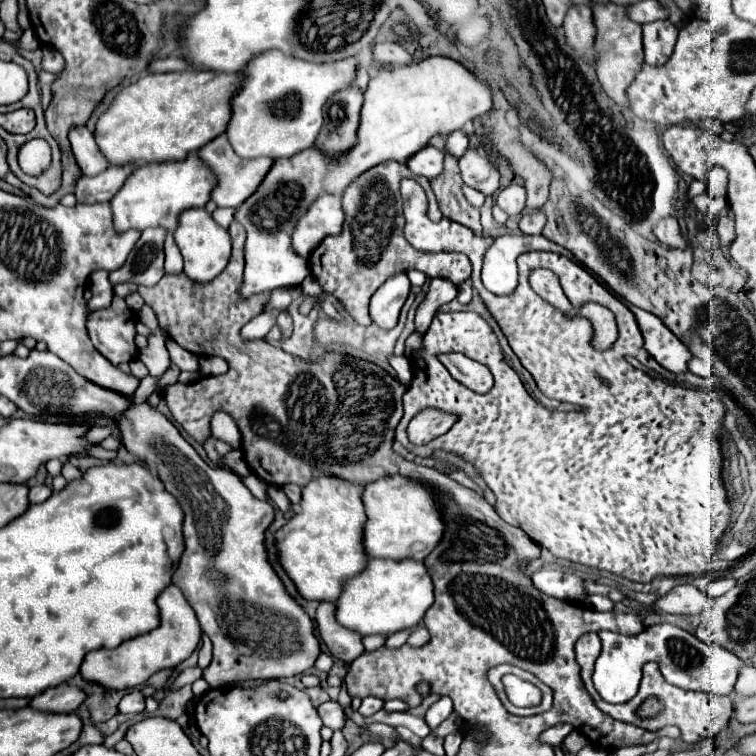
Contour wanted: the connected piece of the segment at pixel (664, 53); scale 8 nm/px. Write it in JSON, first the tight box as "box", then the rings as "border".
{"box":[643,19,679,65],"border":[[[663,19],[663,21],[653,21],[643,25],[643,51],[645,51],[645,61],[649,65],[663,65],[677,43],[679,29]]]}

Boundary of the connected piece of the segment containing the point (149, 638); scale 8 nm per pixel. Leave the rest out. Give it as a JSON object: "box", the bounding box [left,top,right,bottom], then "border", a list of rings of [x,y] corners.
{"box":[81,583,201,691],"border":[[[173,583],[159,593],[157,607],[159,607],[159,627],[155,627],[149,633],[127,639],[115,649],[97,649],[89,653],[81,665],[81,677],[89,683],[101,685],[103,689],[123,691],[145,683],[159,669],[171,669],[177,667],[181,661],[185,661],[201,641],[201,627],[193,609],[185,601],[181,589]]]}

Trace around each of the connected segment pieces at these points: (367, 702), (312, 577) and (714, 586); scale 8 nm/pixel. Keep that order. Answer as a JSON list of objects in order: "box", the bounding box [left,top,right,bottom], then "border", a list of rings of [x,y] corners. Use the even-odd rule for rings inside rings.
[{"box":[359,697,383,717],"border":[[[367,697],[367,699],[363,699],[363,703],[361,703],[361,707],[359,707],[359,713],[363,715],[363,717],[371,717],[375,711],[379,711],[383,707],[383,701],[381,699],[375,699],[375,697]]]},{"box":[275,477,367,601],"border":[[[331,477],[311,481],[303,487],[301,513],[295,513],[275,533],[279,565],[305,601],[335,601],[341,591],[341,581],[365,567],[367,557],[361,549],[361,529],[365,523],[361,491],[359,485]]]},{"box":[707,577,737,599],"border":[[[733,577],[715,579],[715,581],[711,581],[711,583],[709,583],[709,587],[707,587],[707,595],[709,595],[711,599],[717,599],[717,597],[725,595],[725,593],[735,585],[735,583],[737,583],[737,579],[733,579]]]}]

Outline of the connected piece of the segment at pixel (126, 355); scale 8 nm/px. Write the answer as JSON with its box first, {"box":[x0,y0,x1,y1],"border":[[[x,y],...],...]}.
{"box":[87,297,137,365],"border":[[[113,297],[111,307],[93,311],[87,321],[89,337],[95,349],[113,365],[127,363],[137,355],[135,347],[135,313],[123,299]]]}

